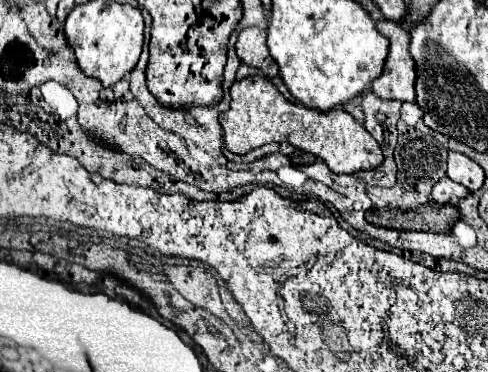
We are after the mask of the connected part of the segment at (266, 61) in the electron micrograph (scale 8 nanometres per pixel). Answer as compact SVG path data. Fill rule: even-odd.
M248 27L238 35L236 55L240 57L242 63L260 69L266 77L276 77L278 65L270 57L264 43L266 43L266 31L258 27Z

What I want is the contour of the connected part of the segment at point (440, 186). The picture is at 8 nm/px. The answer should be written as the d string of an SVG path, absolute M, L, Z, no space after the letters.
M442 177L434 187L432 187L432 199L440 205L458 205L460 199L464 199L468 195L468 189L464 189L464 185L454 183L448 177Z

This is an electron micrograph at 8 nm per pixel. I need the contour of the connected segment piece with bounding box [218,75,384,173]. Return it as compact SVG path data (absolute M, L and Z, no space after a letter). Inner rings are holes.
M262 75L234 81L230 87L230 109L218 117L224 129L224 145L236 155L244 155L266 143L290 143L326 161L334 173L356 173L376 169L384 155L376 139L344 109L320 113L304 105L288 103L280 91Z

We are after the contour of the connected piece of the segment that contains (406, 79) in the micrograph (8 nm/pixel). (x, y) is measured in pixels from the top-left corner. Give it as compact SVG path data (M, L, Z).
M384 19L376 23L376 29L388 37L390 49L384 63L382 75L372 81L370 91L382 99L398 99L398 101L414 101L414 83L416 83L416 67L408 51L410 35L396 23Z

